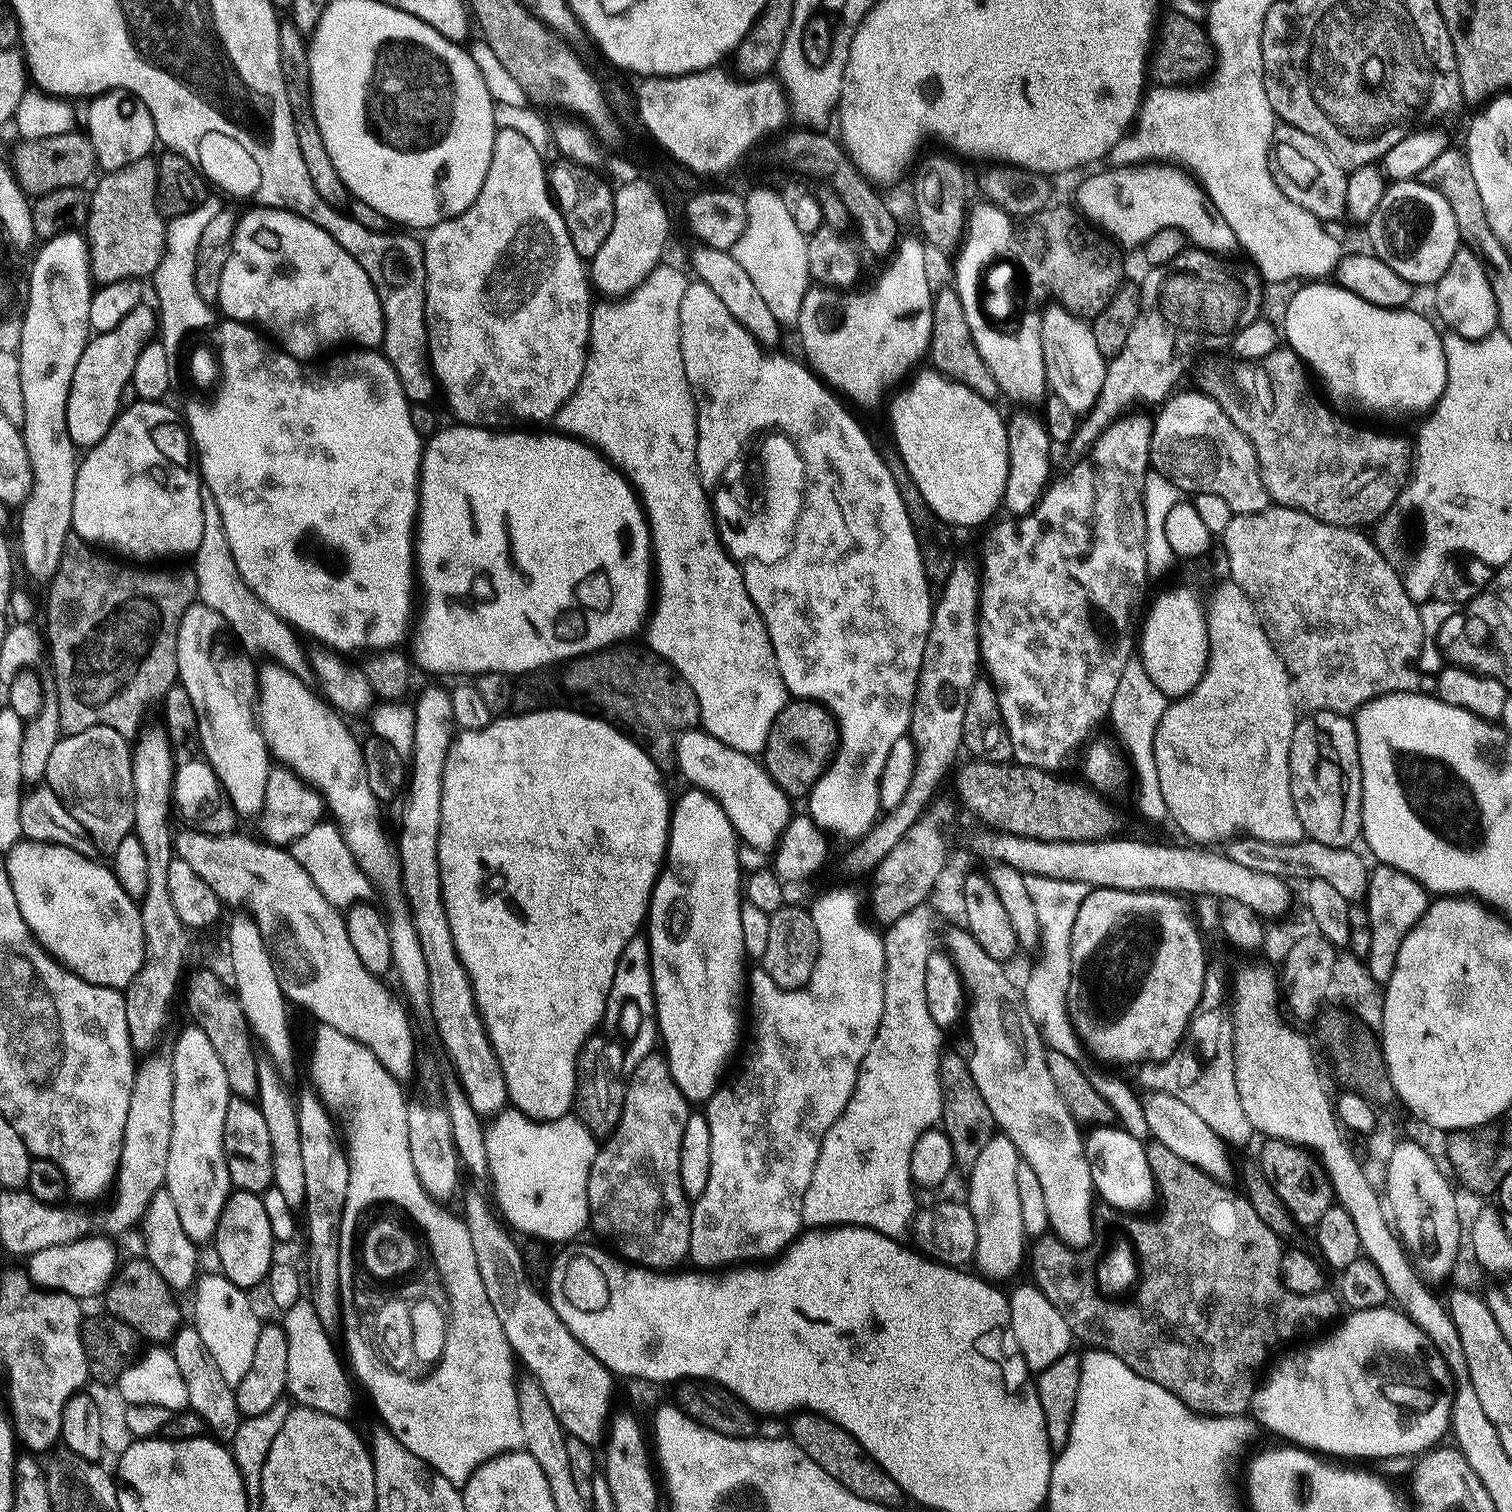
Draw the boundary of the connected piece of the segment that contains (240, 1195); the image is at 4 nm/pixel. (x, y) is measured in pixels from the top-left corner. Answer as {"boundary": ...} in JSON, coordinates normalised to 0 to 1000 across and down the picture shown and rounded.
{"boundary":[[[154,788],[147,800],[142,825],[143,831],[146,833],[145,841],[150,847],[155,848],[155,851],[167,853],[167,852],[171,851],[171,849],[173,851],[177,847],[183,833],[184,823],[181,815],[179,813],[179,806],[176,804],[176,798],[173,792],[165,788]]]}

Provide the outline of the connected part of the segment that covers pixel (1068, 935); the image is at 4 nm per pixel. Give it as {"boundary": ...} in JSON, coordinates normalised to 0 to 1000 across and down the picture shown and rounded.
{"boundary":[[[681,579],[679,581],[679,589],[681,589],[681,594],[684,594],[684,599],[687,602],[689,631],[687,639],[683,642],[679,652],[677,651],[676,658],[679,669],[684,674],[688,685],[690,686],[691,691],[695,695],[704,697],[705,700],[714,703],[718,694],[708,674],[706,657],[709,649],[710,610],[713,610],[713,602],[716,602],[716,597],[718,597],[721,587],[712,582]]]}

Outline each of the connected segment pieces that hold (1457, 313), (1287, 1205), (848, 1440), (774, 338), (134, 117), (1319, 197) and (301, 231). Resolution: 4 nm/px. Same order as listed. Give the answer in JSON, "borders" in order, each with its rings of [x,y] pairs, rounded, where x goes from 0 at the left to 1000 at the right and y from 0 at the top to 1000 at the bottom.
{"borders":[[[[967,164],[948,193],[951,208],[962,222],[978,226],[987,222],[991,218],[991,202],[987,192],[985,180],[977,166]]],[[[837,753],[832,772],[839,780],[851,804],[862,812],[870,813],[878,800],[882,798],[880,782],[874,771],[863,760],[857,759],[847,754]]],[[[534,933],[523,937],[524,948],[522,952],[529,958],[530,962],[562,987],[573,993],[583,995],[589,999],[593,999],[595,994],[599,992],[599,989],[591,979],[575,963],[571,956],[562,947],[554,944],[551,939],[542,937],[540,934]]],[[[465,163],[461,165],[458,169],[458,177],[460,179],[460,185],[464,188],[470,189],[470,192],[472,192],[475,197],[478,197],[480,205],[483,205],[486,212],[505,229],[510,230],[513,228],[519,221],[518,215],[516,215],[512,208],[510,207],[509,202],[505,198],[504,194],[500,191],[497,183],[494,183],[493,179],[488,175],[486,169],[484,167],[478,167]]],[[[71,61],[69,63],[63,64],[63,65],[58,69],[57,81],[58,81],[57,89],[62,97],[65,110],[68,112],[69,114],[77,114],[83,110],[86,110],[89,107],[91,107],[94,104],[101,103],[102,101],[101,97],[104,97],[104,95],[102,78],[99,75],[99,73],[91,64],[85,61]]],[[[850,82],[845,84],[839,100],[839,111],[849,130],[876,148],[891,144],[892,114],[876,99],[876,95],[866,89]]],[[[166,138],[157,147],[153,169],[147,181],[144,202],[152,212],[172,216],[199,239],[205,239],[224,229],[251,231],[255,224],[255,208],[249,190],[233,169],[224,163],[218,155],[193,140]]]]}

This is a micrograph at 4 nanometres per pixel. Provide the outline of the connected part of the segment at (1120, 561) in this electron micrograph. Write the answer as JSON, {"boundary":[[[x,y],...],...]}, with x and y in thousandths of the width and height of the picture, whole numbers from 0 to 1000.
{"boundary":[[[747,274],[738,280],[734,281],[730,286],[729,290],[722,296],[721,303],[715,304],[702,317],[699,317],[698,319],[694,322],[690,326],[690,330],[688,334],[685,335],[685,339],[682,341],[678,341],[673,343],[672,347],[661,347],[653,354],[653,358],[651,360],[651,370],[649,370],[649,386],[648,388],[648,435],[649,437],[650,444],[652,445],[653,449],[655,450],[657,454],[660,456],[660,462],[663,467],[663,475],[665,478],[665,483],[668,483],[668,491],[671,491],[671,499],[669,503],[676,506],[677,508],[686,508],[690,511],[698,511],[701,507],[714,496],[723,489],[722,483],[727,480],[728,478],[732,477],[735,472],[735,465],[737,464],[737,459],[739,459],[739,451],[742,451],[742,445],[744,444],[745,440],[750,435],[750,432],[753,429],[753,410],[751,413],[751,399],[754,397],[754,391],[759,386],[761,379],[759,378],[759,367],[758,366],[758,358],[759,358],[759,351],[758,351],[758,335],[757,334],[757,325],[758,324],[758,316],[762,310],[762,286],[763,285],[763,278],[761,274],[751,275],[752,274]]]}

